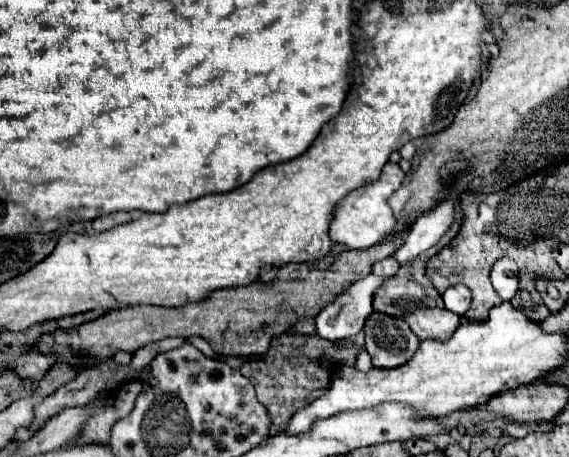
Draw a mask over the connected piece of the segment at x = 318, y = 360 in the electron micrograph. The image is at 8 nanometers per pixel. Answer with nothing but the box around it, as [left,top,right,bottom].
[239,332,359,428]

